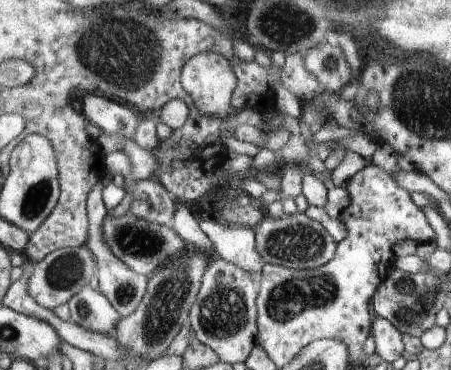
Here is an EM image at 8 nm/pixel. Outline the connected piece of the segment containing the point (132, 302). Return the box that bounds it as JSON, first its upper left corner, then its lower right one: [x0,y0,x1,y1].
[87,182,149,318]

